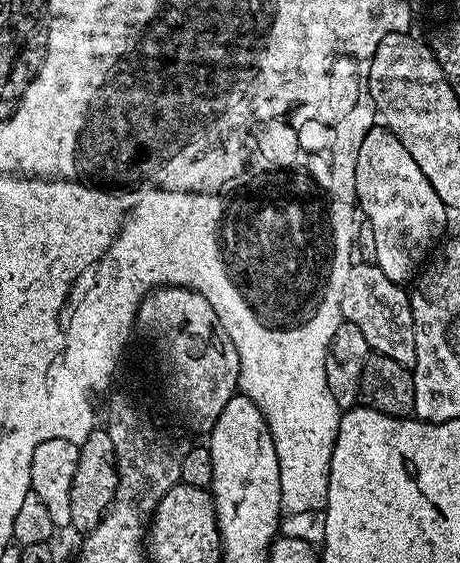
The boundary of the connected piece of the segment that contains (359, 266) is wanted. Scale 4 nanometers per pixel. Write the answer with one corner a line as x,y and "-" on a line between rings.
359,261
351,265
344,284
344,300
340,300
343,319
360,328
371,351
396,360
401,366
412,368
416,364
416,332
412,320
410,294
399,283
388,280
374,262

